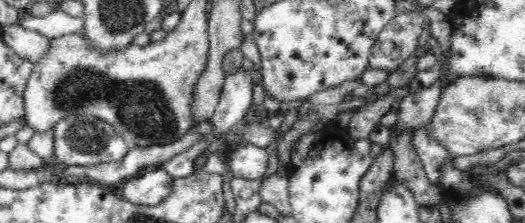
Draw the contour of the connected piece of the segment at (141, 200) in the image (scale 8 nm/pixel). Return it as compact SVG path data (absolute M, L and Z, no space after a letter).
M155 167L128 179L120 194L127 201L137 205L157 205L169 197L174 186L174 178L169 172Z

